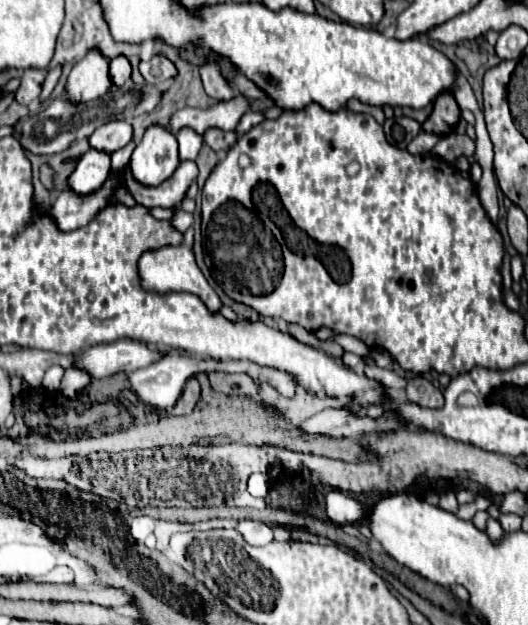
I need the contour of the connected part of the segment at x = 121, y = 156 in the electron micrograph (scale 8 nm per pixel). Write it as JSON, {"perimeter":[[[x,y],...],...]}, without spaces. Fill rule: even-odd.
{"perimeter":[[[131,141],[127,147],[117,149],[115,153],[111,153],[111,169],[113,169],[115,173],[117,173],[117,171],[121,171],[121,169],[123,169],[123,167],[129,163],[133,149],[135,149],[135,143]]]}

